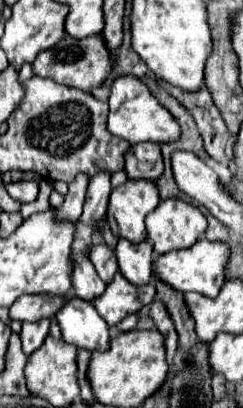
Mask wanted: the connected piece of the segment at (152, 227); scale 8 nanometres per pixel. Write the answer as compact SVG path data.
M163 199L155 211L145 217L149 241L157 255L173 249L191 247L207 229L205 215L181 199Z

